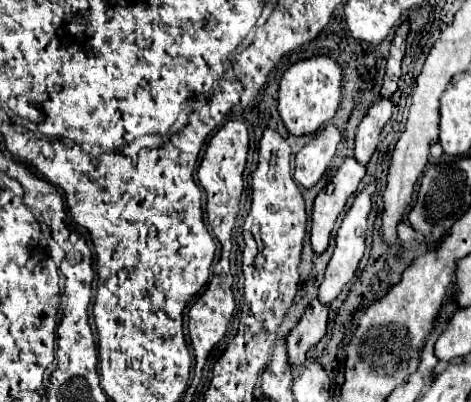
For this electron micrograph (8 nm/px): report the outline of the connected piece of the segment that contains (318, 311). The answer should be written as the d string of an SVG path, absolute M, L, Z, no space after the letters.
M316 299L308 305L306 313L298 321L298 325L290 331L286 347L288 347L288 365L298 369L304 365L308 351L316 347L316 343L326 335L326 319L328 307L320 307Z

